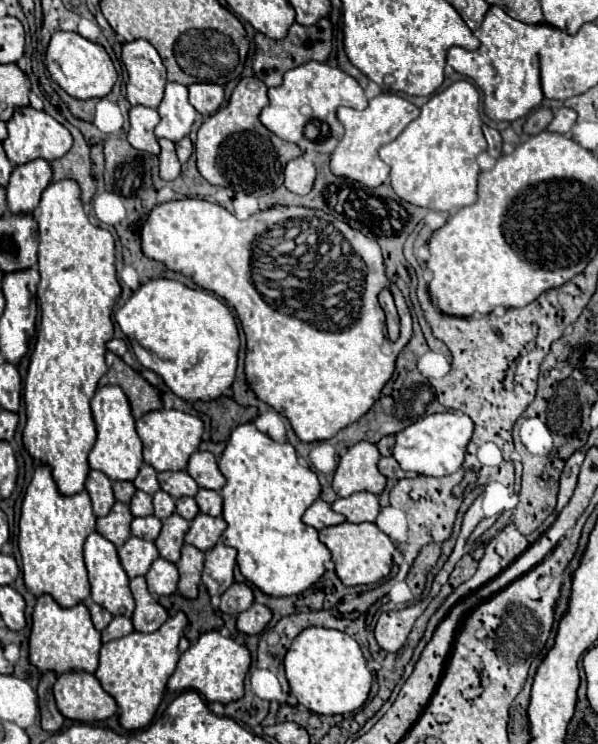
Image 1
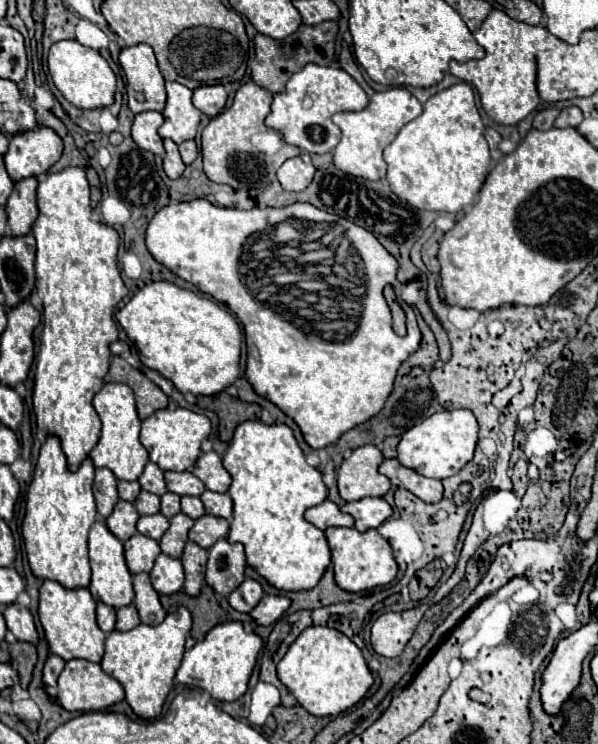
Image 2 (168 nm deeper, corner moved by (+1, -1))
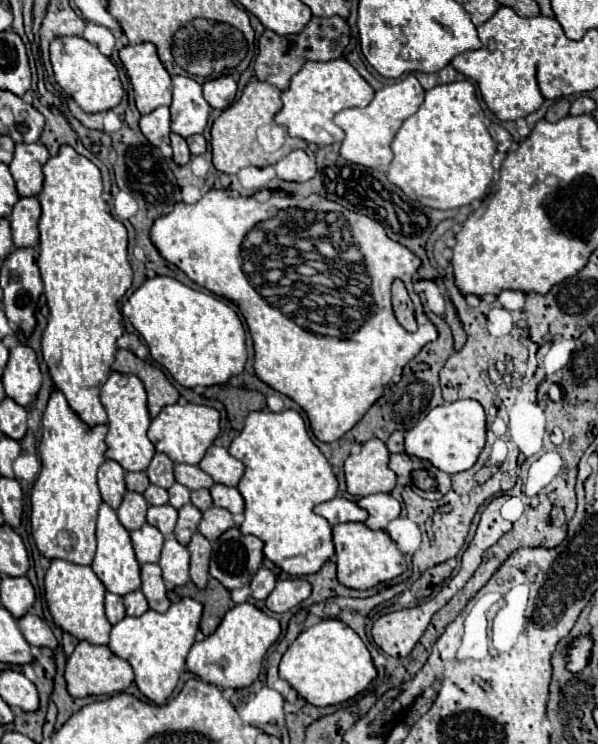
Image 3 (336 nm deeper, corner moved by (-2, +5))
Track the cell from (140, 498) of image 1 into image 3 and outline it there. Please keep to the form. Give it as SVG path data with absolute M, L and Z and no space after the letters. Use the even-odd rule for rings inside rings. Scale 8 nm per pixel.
M150 484L146 490L144 490L144 498L150 506L162 506L162 504L168 504L168 492L160 486L154 486Z

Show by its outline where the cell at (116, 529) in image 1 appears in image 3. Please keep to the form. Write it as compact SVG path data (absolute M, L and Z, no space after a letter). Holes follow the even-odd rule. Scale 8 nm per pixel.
M126 492L116 514L118 514L120 524L128 532L132 532L132 530L138 530L142 524L146 524L146 510L148 510L148 502L144 500L142 494Z

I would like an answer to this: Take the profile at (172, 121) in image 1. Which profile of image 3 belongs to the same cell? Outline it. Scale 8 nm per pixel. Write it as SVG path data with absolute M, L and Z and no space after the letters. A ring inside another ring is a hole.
M174 76L172 90L174 90L174 100L170 104L172 132L180 134L182 138L200 134L210 114L210 106L202 96L202 86L188 76Z

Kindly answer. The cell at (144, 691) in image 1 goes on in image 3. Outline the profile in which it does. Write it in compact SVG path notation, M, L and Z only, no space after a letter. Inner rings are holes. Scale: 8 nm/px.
M182 598L180 602L172 604L164 614L148 610L138 618L126 616L124 620L112 626L108 648L112 650L112 654L116 654L132 666L136 676L134 682L150 702L164 704L168 696L174 692L178 678L184 672L188 650L194 644L194 634L198 632L200 616L202 604L192 598Z

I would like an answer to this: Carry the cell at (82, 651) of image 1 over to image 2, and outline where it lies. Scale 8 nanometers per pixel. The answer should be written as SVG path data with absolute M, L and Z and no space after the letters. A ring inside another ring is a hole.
M45 580L39 594L39 620L49 642L49 652L61 656L63 660L85 658L91 662L101 662L107 634L97 626L95 600L89 588L65 588L55 580Z

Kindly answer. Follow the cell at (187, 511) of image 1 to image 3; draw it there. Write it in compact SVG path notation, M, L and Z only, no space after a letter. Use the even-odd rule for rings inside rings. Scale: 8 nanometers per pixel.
M194 490L190 502L192 502L200 512L204 512L204 510L208 510L208 508L212 506L212 496L210 496L208 490Z

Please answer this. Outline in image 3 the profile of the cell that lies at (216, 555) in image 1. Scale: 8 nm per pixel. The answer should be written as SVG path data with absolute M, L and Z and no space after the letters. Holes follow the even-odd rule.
M230 528L212 544L210 576L228 590L248 586L262 558L262 542L256 536L244 536L238 528Z

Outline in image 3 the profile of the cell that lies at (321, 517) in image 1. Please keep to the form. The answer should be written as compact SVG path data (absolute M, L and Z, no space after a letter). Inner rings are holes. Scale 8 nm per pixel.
M332 498L328 502L322 502L314 508L316 514L324 516L332 526L340 524L340 522L364 522L368 512L358 508L354 502L346 500L346 498Z

